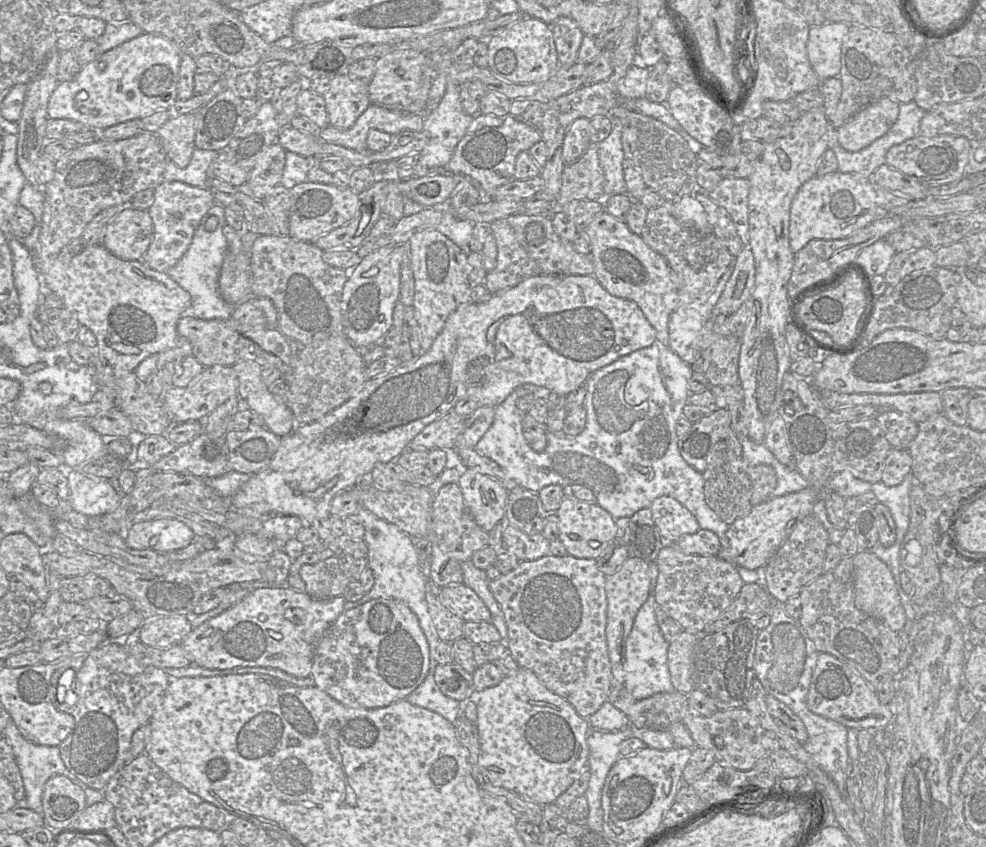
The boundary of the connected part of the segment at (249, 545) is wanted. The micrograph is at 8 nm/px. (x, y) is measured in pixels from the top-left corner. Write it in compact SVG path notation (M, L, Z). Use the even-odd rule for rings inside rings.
M272 515L263 521L257 533L236 535L235 555L247 561L266 561L306 526L297 516Z

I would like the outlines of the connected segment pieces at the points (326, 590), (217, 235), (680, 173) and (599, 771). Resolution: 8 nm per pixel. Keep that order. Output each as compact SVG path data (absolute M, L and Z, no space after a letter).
M336 555L335 557L311 565L303 565L300 576L306 585L306 593L316 599L328 599L342 596L352 583L358 583L361 574L369 568L367 557L356 558L351 555Z
M215 203L196 229L192 242L182 258L167 271L167 275L176 281L191 295L191 306L186 316L204 320L229 319L235 306L227 303L219 292L218 279L220 269L227 253L227 239L222 228L227 226L224 206Z
M625 104L614 107L605 116L621 120L625 158L638 167L647 188L657 192L666 201L676 201L685 195L694 196L700 191L696 182L697 154L677 131L653 117L626 107Z
M631 725L613 732L600 730L591 730L589 732L587 743L589 748L590 779L584 794L589 806L589 814L585 824L588 829L602 831L601 795L606 777L611 767L621 756L621 743L635 735L636 730Z

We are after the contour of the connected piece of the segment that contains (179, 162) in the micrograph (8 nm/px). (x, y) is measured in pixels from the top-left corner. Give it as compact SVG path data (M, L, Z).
M184 114L168 120L156 133L167 159L179 168L188 166L196 149L195 125L194 114Z

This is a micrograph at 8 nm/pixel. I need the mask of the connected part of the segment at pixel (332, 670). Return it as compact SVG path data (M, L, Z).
M379 598L345 610L327 629L316 649L310 676L315 687L347 707L377 709L405 700L427 677L429 658L429 644L414 612L399 600Z

